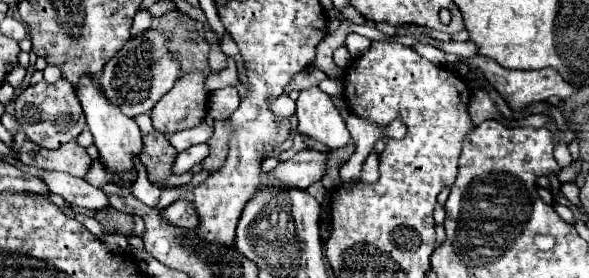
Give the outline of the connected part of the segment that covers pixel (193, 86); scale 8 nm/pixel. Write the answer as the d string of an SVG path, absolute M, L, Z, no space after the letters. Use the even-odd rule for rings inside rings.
M196 70L176 80L174 88L152 108L152 124L158 132L174 134L184 128L198 126L206 116L208 90L206 76Z

